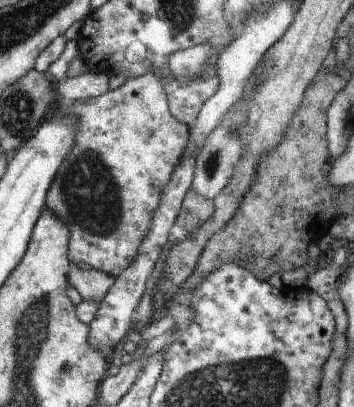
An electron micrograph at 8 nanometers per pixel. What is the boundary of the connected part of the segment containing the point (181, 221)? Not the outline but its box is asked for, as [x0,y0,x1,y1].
[176,187,213,234]

